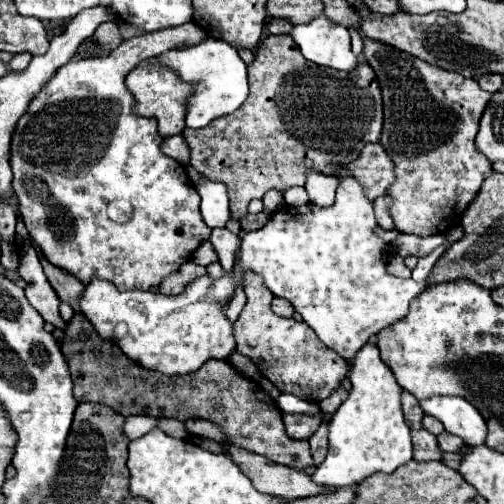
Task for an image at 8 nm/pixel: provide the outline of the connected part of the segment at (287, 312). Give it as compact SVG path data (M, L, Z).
M274 298L272 304L270 304L270 308L272 308L278 316L286 316L286 318L290 318L290 316L294 314L292 304L288 304L284 298Z

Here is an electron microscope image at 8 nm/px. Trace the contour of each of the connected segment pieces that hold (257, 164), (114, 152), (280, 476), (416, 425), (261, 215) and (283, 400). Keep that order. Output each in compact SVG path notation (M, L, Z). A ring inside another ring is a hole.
M268 36L260 42L260 46L256 48L256 54L254 54L254 62L248 64L248 82L250 82L250 94L246 98L246 102L234 110L232 114L226 114L222 118L216 118L212 120L208 126L200 128L200 130L190 130L186 128L182 132L182 136L186 138L188 146L190 146L190 164L206 178L210 180L216 180L216 182L224 182L228 184L228 198L230 198L230 218L234 220L240 220L244 214L246 214L246 208L248 208L248 202L252 198L264 198L264 194L268 190L278 190L280 194L284 194L288 188L292 186L304 186L306 184L306 176L310 172L320 172L320 174L326 174L326 176L336 176L338 180L344 180L350 174L350 170L346 168L348 162L356 160L362 152L362 148L368 144L368 142L378 142L380 138L380 130L382 130L382 92L380 92L380 86L378 86L378 80L376 80L376 74L374 70L370 68L368 62L358 62L358 66L352 70L352 72L338 72L334 68L322 68L322 66L316 66L316 64L310 64L298 44L290 38L290 36Z
M188 22L188 24L182 24L182 26L176 26L176 28L166 28L166 30L158 30L158 32L148 32L146 36L136 36L136 38L130 38L130 40L124 40L118 48L114 48L110 54L106 56L96 56L96 58L80 58L80 60L70 60L68 64L64 64L62 68L56 70L56 74L50 78L50 82L34 96L34 100L30 102L26 114L18 120L16 128L14 128L14 134L12 134L12 144L10 144L10 168L12 168L12 174L14 174L14 180L12 180L12 188L14 188L14 194L18 198L18 212L20 212L20 218L32 238L34 244L38 244L38 248L42 250L42 254L58 268L70 272L72 276L76 276L78 280L82 280L84 284L90 282L92 276L98 276L102 280L110 280L118 290L154 290L162 278L170 276L172 272L176 272L186 260L192 258L194 250L210 238L210 232L212 228L208 228L200 216L200 196L194 188L192 182L188 182L188 174L186 174L186 168L182 164L178 164L176 160L172 158L166 158L162 152L160 152L160 142L162 138L158 136L158 130L156 130L156 120L154 118L142 118L138 114L132 112L132 104L134 104L134 98L130 94L130 90L126 88L124 80L128 76L128 72L142 60L146 58L152 58L152 56L158 56L166 50L172 50L172 48L178 48L182 44L186 46L194 46L198 42L202 42L206 38L204 30L198 28L198 24L194 22ZM46 166L74 166L74 172L70 174L64 174L62 172L52 172L48 170Z
M228 446L228 450L236 466L250 478L252 486L258 492L264 492L282 500L296 500L296 498L308 498L308 496L332 492L332 488L318 486L304 470L294 470L282 464L274 464L264 456L242 452L242 448Z
M404 390L402 394L402 408L404 408L404 416L406 416L406 422L412 430L420 430L422 428L422 416L424 412L420 412L420 406L418 406L418 400Z
M262 210L258 214L246 214L240 224L244 232L256 232L260 228L264 228L264 224L270 220L270 210Z
M280 394L275 402L276 406L282 412L292 412L292 414L320 414L320 408L318 408L316 402L300 400L294 394Z

